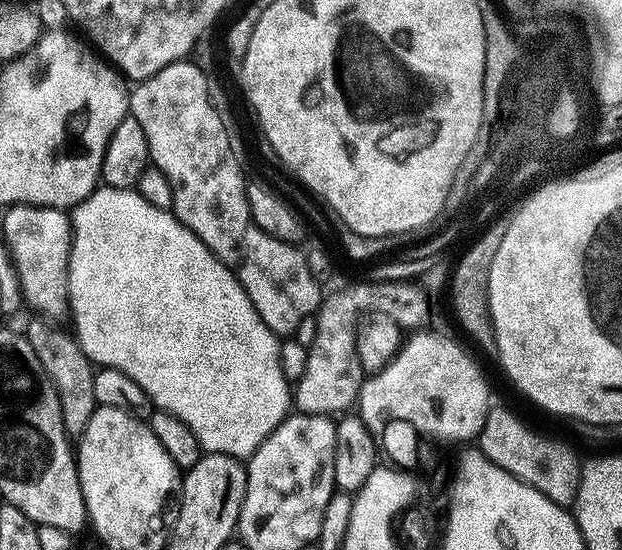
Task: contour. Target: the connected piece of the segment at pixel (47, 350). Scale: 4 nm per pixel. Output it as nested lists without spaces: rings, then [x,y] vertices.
[[[35,318],[35,321],[25,329],[25,335],[27,341],[33,346],[33,354],[37,354],[37,362],[41,362],[47,377],[51,379],[57,390],[57,398],[61,402],[61,422],[65,426],[68,437],[78,438],[83,435],[85,426],[89,426],[89,418],[93,418],[97,407],[93,394],[93,378],[96,369],[90,358],[83,352],[76,337],[70,331],[62,332],[51,324],[54,323]]]

